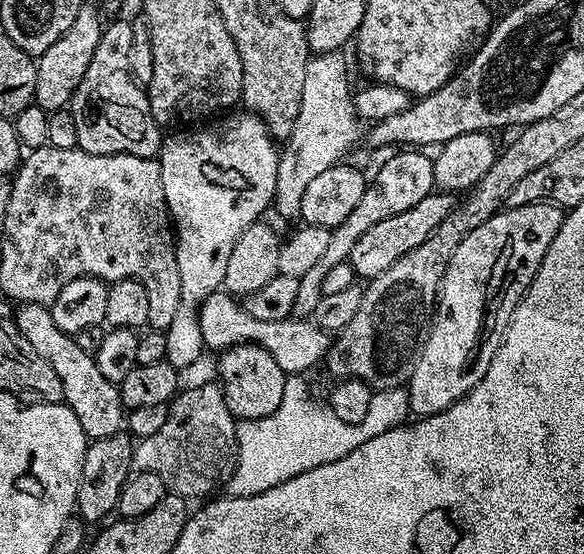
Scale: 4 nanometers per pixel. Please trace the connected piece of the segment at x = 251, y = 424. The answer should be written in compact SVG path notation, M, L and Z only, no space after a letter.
M288 376L285 396L281 396L277 412L264 418L248 418L236 425L239 463L235 465L235 475L229 483L232 495L260 494L269 488L277 488L277 484L285 484L285 480L293 480L293 476L301 476L301 472L321 468L321 464L333 464L333 460L349 456L353 448L361 448L365 440L373 440L373 436L381 436L381 432L404 425L411 414L406 389L394 386L372 393L369 413L361 424L345 424L345 420L332 412L330 405L323 403L322 406L311 395L307 380L303 376Z

